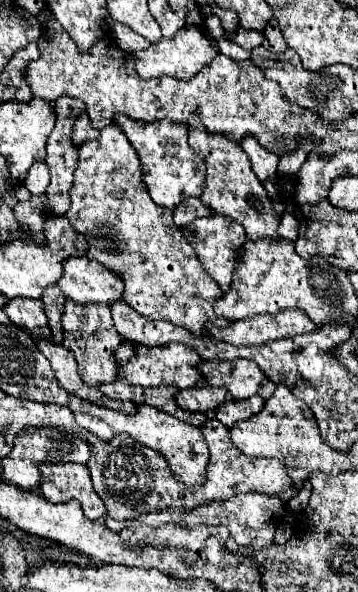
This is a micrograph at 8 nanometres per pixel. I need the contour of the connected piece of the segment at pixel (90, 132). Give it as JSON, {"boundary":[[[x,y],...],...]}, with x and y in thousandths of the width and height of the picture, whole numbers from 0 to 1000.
{"boundary":[[[235,186],[235,189],[218,196],[218,203],[212,203],[212,209],[207,209],[207,220],[201,220],[207,247],[218,250],[223,243],[235,243],[235,240],[246,240],[246,236],[263,236],[268,226],[279,226],[279,220],[257,216],[257,209],[251,209],[251,203],[246,203],[246,193],[240,193],[240,186]]]}

